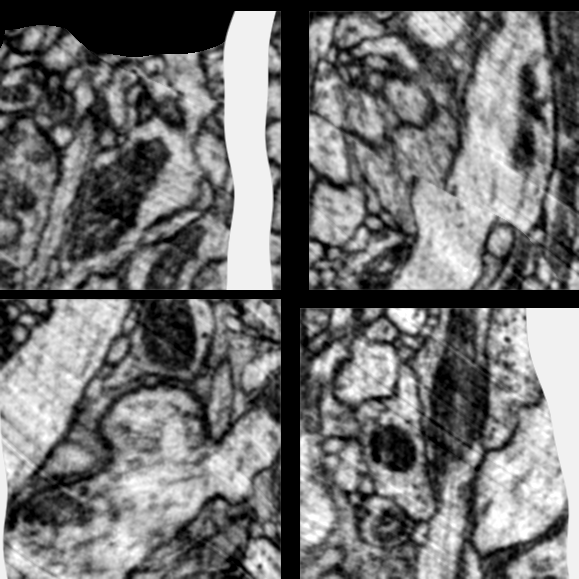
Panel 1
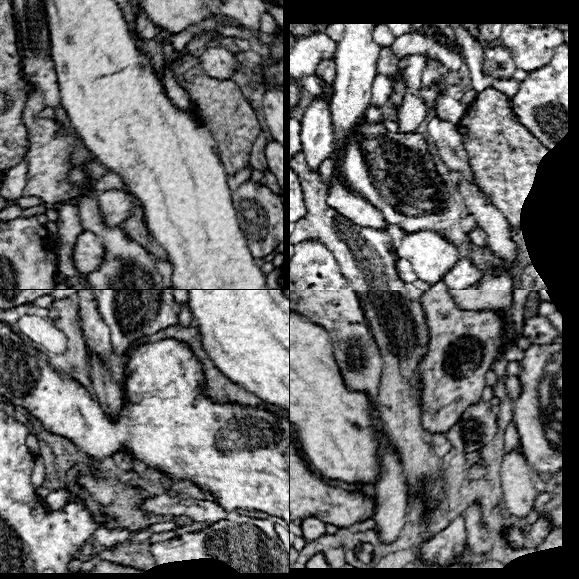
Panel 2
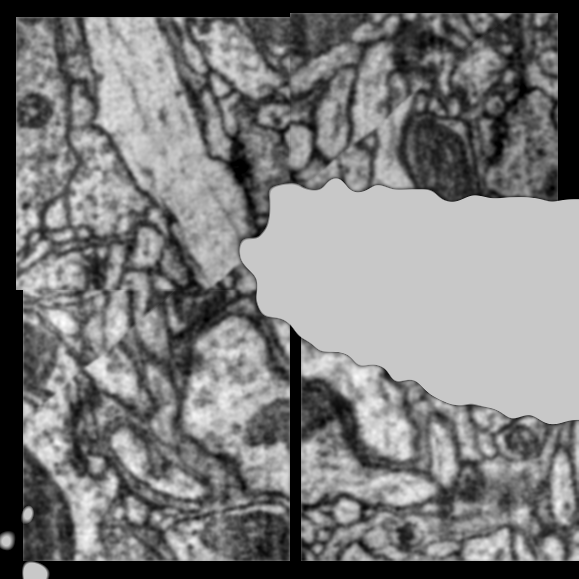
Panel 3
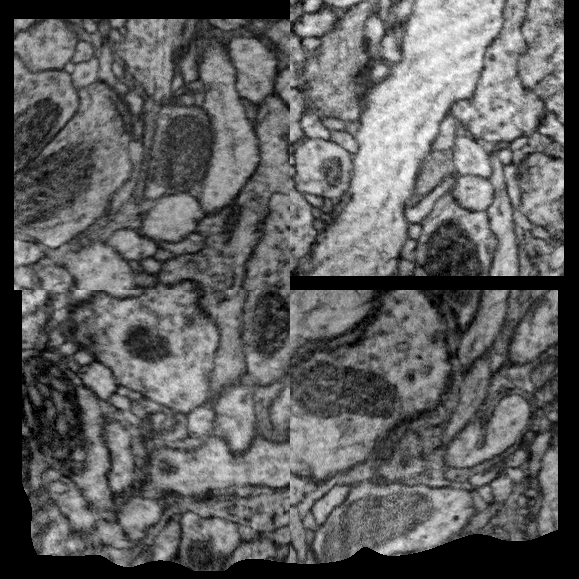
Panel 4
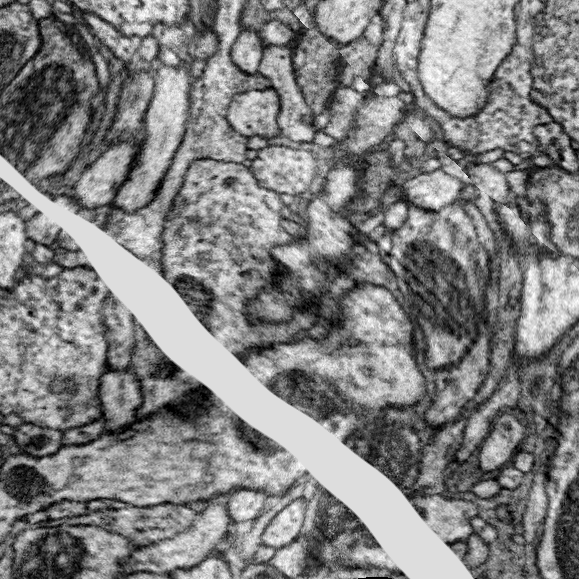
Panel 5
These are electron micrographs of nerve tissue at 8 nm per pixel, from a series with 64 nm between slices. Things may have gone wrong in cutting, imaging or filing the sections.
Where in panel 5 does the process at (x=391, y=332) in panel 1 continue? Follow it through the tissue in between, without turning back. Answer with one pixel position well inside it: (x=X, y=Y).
(x=44, y=227)

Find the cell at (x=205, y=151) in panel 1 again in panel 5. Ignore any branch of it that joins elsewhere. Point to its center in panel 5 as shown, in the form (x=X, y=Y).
(x=206, y=45)

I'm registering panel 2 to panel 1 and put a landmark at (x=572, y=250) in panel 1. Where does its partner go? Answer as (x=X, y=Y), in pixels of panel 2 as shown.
(x=69, y=194)

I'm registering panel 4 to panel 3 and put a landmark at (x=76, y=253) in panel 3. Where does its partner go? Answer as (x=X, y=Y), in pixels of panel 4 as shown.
(x=532, y=155)

